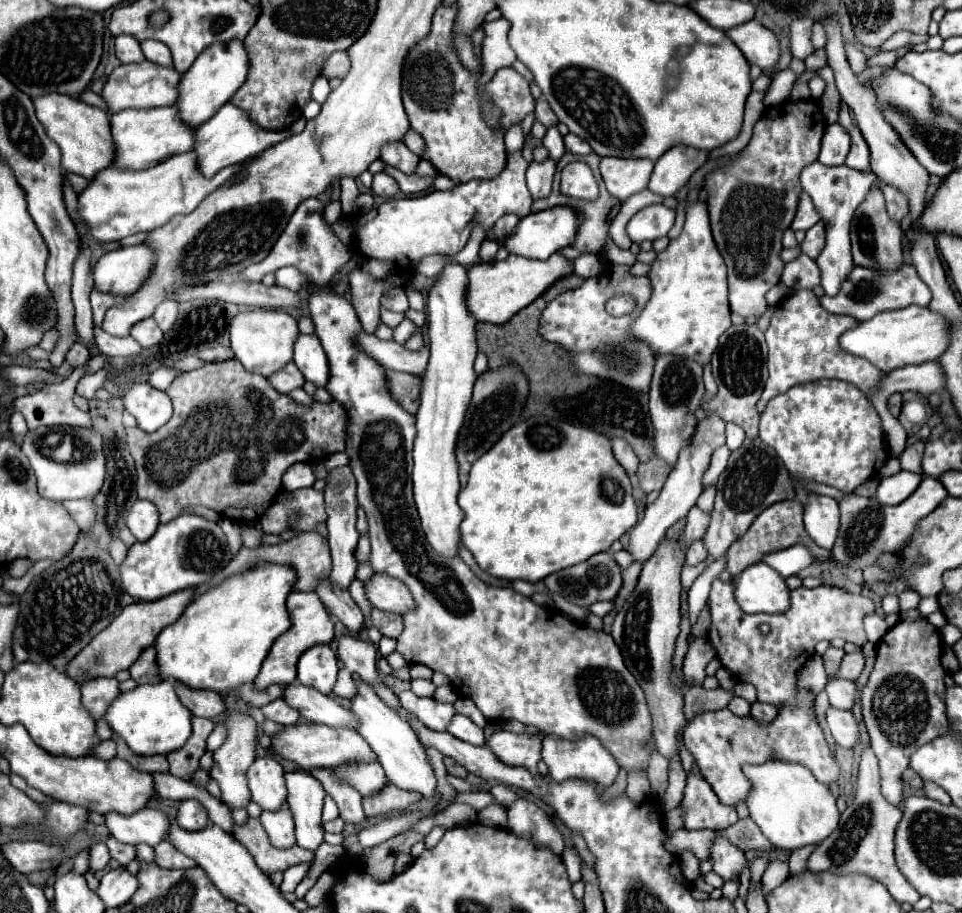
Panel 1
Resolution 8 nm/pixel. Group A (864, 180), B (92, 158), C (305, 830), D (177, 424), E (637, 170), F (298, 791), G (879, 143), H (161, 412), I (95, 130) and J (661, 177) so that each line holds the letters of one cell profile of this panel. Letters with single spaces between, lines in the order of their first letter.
A
B I
C F
D
E
G
H
J

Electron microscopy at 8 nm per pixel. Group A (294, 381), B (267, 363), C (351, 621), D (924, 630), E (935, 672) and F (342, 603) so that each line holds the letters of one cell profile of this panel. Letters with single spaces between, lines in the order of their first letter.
A
B
C F
D E

